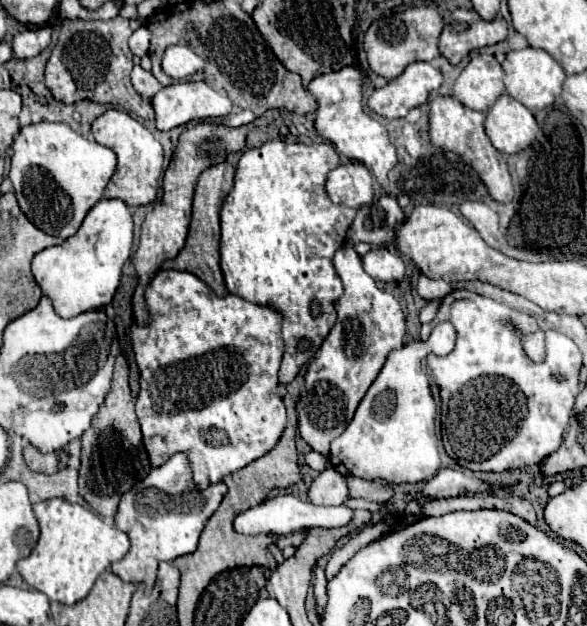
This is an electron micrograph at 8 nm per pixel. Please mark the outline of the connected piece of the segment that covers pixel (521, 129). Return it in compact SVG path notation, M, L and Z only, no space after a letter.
M508 93L500 95L492 105L484 127L492 145L504 155L526 149L540 129L532 111L526 109L520 101L512 99Z

